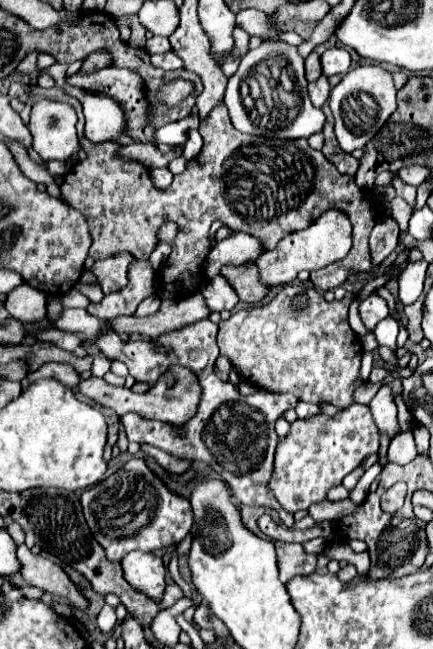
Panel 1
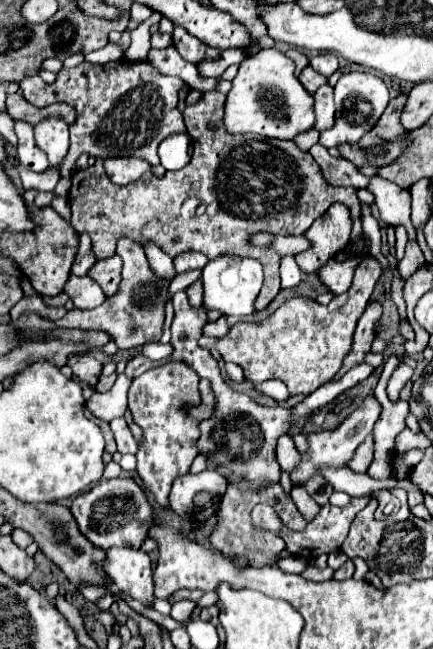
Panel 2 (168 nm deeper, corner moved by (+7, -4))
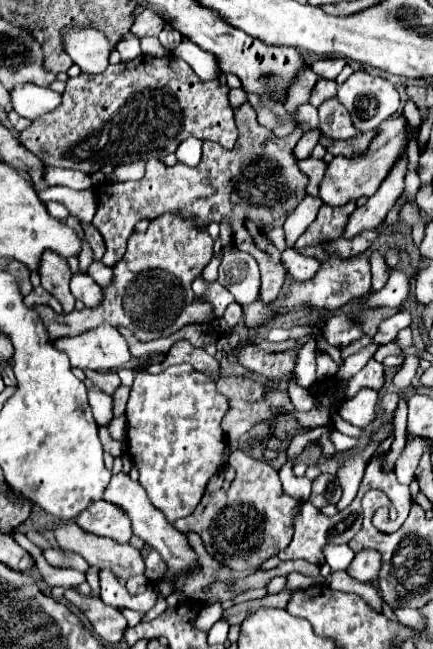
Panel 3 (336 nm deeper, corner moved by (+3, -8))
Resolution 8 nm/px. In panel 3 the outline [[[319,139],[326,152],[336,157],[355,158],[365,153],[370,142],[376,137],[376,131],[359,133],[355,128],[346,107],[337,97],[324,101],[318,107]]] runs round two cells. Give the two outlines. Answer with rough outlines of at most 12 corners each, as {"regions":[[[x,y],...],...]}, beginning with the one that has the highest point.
{"regions":[[[337,97],[318,107],[319,133],[349,140],[359,133]],[[376,131],[336,140],[319,133],[318,145],[334,157],[355,158],[375,137]]]}

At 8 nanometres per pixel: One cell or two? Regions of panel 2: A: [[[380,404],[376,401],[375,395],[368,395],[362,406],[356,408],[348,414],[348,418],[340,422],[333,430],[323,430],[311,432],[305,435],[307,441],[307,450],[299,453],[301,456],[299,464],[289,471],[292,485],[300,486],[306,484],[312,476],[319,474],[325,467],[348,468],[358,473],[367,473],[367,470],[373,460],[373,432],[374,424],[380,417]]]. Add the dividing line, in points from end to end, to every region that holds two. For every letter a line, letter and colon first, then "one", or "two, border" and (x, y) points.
A: two, border (370, 435), (357, 446), (347, 462), (348, 466)

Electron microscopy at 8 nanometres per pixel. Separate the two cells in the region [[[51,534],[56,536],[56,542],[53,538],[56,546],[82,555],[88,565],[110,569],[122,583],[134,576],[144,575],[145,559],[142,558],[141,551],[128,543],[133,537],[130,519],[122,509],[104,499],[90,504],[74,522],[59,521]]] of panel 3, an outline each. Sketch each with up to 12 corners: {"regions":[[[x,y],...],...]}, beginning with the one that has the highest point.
{"regions":[[[104,499],[75,521],[84,531],[129,544],[125,512]],[[76,521],[51,531],[56,546],[110,569],[122,583],[144,575],[130,544],[86,532]]]}

